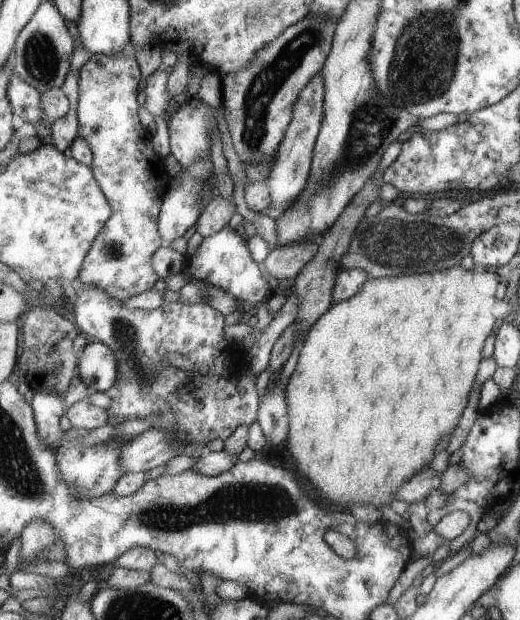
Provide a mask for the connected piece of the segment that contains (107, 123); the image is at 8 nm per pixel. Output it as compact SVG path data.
M132 41L119 53L93 54L81 68L78 105L80 135L87 140L92 149L95 159L92 165L94 176L112 203L113 215L92 243L92 248L85 258L75 283L82 282L88 286L101 288L120 302L126 302L133 296L140 296L152 290L155 283L159 281L160 275L154 268L153 256L161 247L159 223L162 203L172 183L172 179L165 170L165 157L162 158L153 151L153 143L151 143L153 136L141 125L141 119L139 119L141 105L137 97L139 97L139 88L143 85L143 75L137 63L137 46Z

